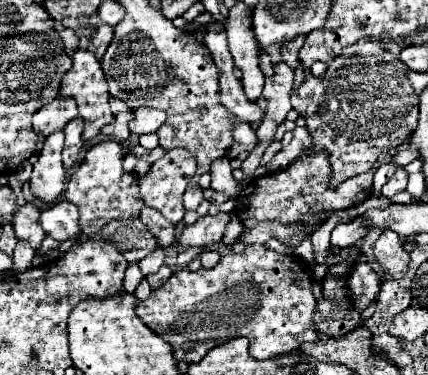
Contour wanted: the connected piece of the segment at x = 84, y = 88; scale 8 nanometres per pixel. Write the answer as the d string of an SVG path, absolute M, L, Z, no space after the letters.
M77 50L73 54L73 68L63 76L59 94L63 98L73 98L77 102L79 116L85 120L85 130L83 130L83 140L85 142L95 138L105 124L113 122L113 114L109 110L109 98L111 96L109 96L109 90L107 90L107 80L103 76L101 64L97 62L95 54L91 54L87 50Z

